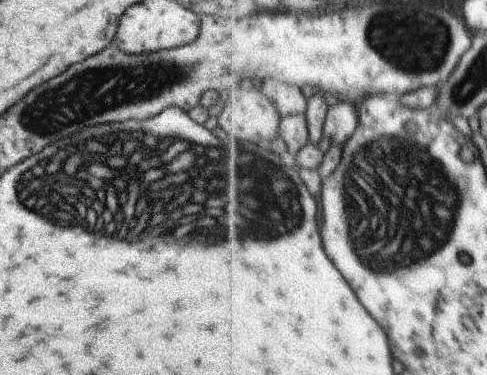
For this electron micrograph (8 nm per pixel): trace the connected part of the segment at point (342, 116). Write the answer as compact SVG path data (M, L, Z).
M340 100L336 105L328 108L328 115L324 122L324 135L328 137L330 145L343 147L352 137L358 122L355 104Z

